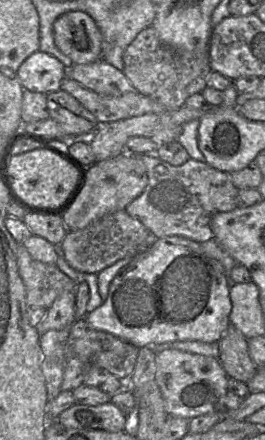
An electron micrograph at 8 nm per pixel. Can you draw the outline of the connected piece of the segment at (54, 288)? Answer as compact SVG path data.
M18 243L17 265L26 290L27 305L48 309L65 291L76 290L77 283L56 265L45 264L31 257Z

